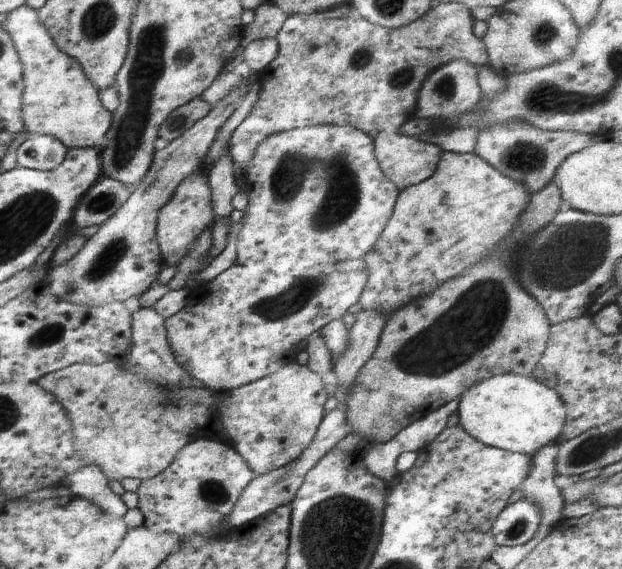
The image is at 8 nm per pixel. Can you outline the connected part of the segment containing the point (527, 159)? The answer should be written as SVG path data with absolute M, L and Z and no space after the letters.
M498 122L488 127L482 126L477 135L474 153L502 175L524 184L530 194L547 186L554 179L560 164L570 154L587 148L592 143L592 136L588 133L545 130L528 122Z

